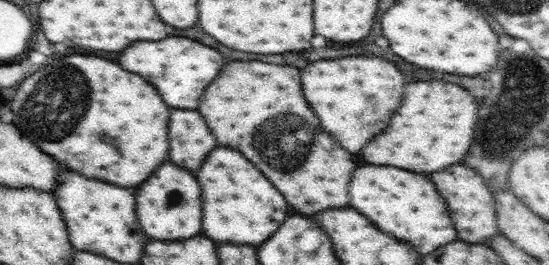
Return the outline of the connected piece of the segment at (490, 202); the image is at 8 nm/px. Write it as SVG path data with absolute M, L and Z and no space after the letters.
M451 165L439 173L431 173L431 179L449 205L451 219L455 223L459 239L467 239L469 243L475 243L477 239L489 239L497 233L501 234L498 228L494 193L487 187L487 183L479 173L475 173L467 165Z

